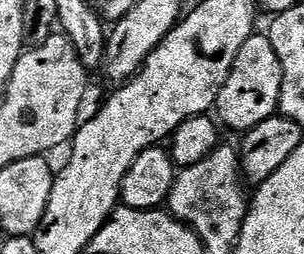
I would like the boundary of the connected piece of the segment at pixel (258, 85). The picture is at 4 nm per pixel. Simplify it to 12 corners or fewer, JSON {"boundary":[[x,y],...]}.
{"boundary":[[268,33],[239,48],[216,117],[251,131],[278,113],[283,68]]}

